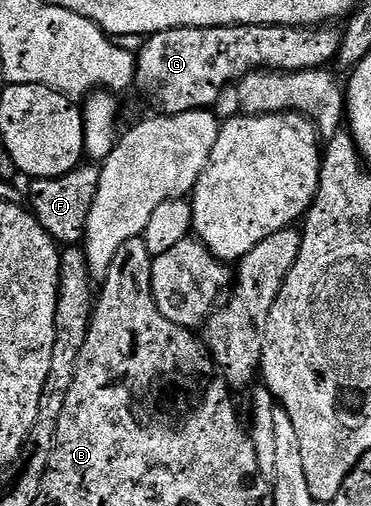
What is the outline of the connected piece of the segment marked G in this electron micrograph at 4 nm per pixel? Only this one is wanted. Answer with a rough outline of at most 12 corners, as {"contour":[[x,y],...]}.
{"contour":[[336,26],[171,28],[135,87],[157,113],[208,110],[251,72],[327,69]]}

